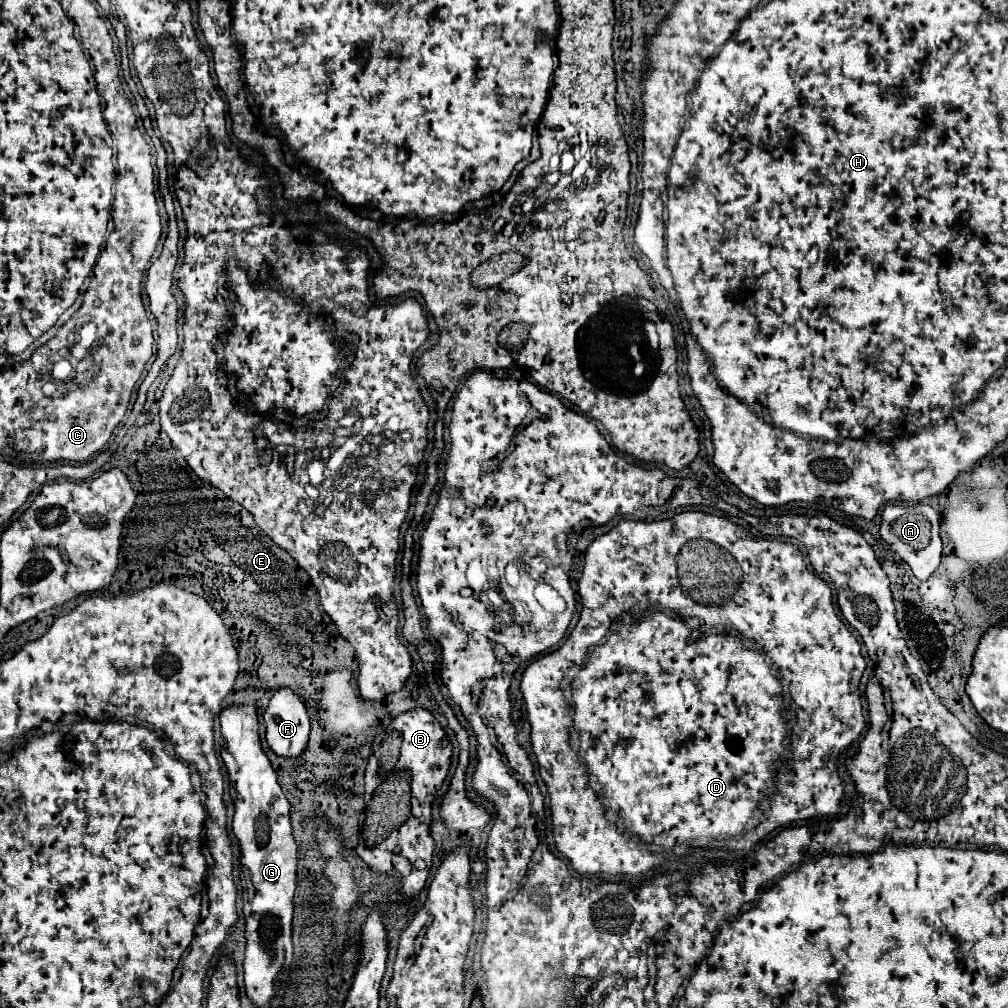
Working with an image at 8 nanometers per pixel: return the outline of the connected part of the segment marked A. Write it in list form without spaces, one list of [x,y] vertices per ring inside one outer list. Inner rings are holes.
[[[888,504],[882,510],[880,536],[906,564],[910,564],[916,578],[928,580],[938,568],[942,556],[942,540],[940,540],[940,518],[934,508],[926,504],[912,504],[912,506]]]

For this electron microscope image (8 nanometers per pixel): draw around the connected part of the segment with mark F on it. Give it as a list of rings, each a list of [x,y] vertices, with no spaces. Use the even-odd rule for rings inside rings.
[[[278,688],[264,712],[266,742],[282,756],[300,756],[310,734],[310,718],[298,694]]]

